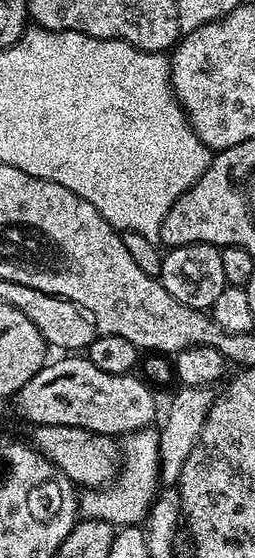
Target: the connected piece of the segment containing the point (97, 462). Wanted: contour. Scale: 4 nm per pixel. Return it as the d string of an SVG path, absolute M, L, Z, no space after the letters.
M65 424L32 425L30 430L30 445L47 457L76 487L105 487L114 482L120 472L121 446L110 434L98 434L92 430Z

